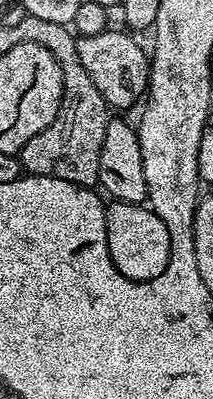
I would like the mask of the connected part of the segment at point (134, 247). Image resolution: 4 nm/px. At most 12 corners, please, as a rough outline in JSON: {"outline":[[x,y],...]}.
{"outline":[[146,204],[106,209],[108,254],[129,280],[170,261],[170,235]]}

